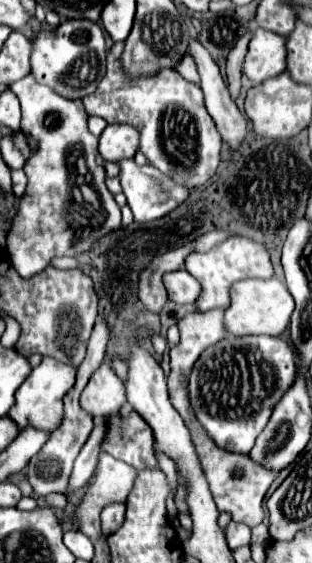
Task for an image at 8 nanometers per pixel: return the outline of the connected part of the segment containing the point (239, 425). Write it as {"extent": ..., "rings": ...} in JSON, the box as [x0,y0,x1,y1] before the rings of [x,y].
{"extent":[189,335,295,453],"rings":[[[229,335],[221,343],[205,349],[193,365],[189,377],[189,401],[209,437],[229,451],[249,453],[257,435],[265,429],[269,415],[293,383],[295,355],[281,337]]]}

